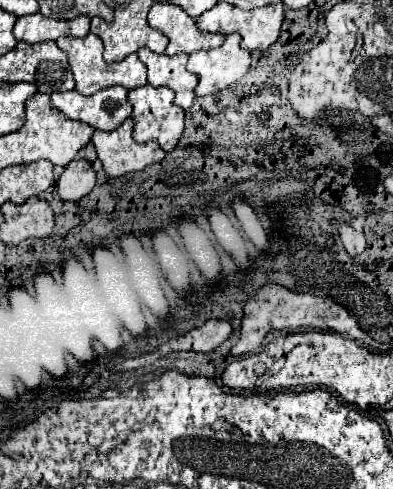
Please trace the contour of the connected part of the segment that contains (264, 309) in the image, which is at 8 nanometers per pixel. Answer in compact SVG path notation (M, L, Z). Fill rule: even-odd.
M267 284L263 288L259 288L253 298L245 304L243 308L243 326L241 326L241 338L237 342L237 346L231 350L233 356L243 356L247 352L255 352L265 334L269 334L271 330L329 330L341 336L349 336L357 342L367 342L369 338L361 332L361 328L357 326L357 322L333 300L325 300L325 298L317 298L313 294L299 294L299 292L291 292L283 286L277 284Z

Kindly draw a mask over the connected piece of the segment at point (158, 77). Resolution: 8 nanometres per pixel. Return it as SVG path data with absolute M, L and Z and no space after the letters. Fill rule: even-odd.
M141 48L139 52L141 62L149 70L149 84L153 86L167 86L175 92L175 104L181 106L183 110L189 110L193 100L195 100L195 86L197 86L197 76L187 72L187 54L157 54L147 48Z

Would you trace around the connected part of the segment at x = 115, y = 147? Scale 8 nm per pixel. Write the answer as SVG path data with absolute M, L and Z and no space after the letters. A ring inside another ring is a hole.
M131 118L111 132L95 130L93 144L107 176L117 178L127 172L137 172L165 158L165 152L157 142L139 144L133 140L131 134L133 134Z

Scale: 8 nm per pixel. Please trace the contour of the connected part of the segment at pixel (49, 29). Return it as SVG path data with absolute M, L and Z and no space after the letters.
M37 12L37 14L17 18L13 32L17 40L29 44L57 40L61 36L83 38L89 34L89 18L79 16L77 20L49 20Z

